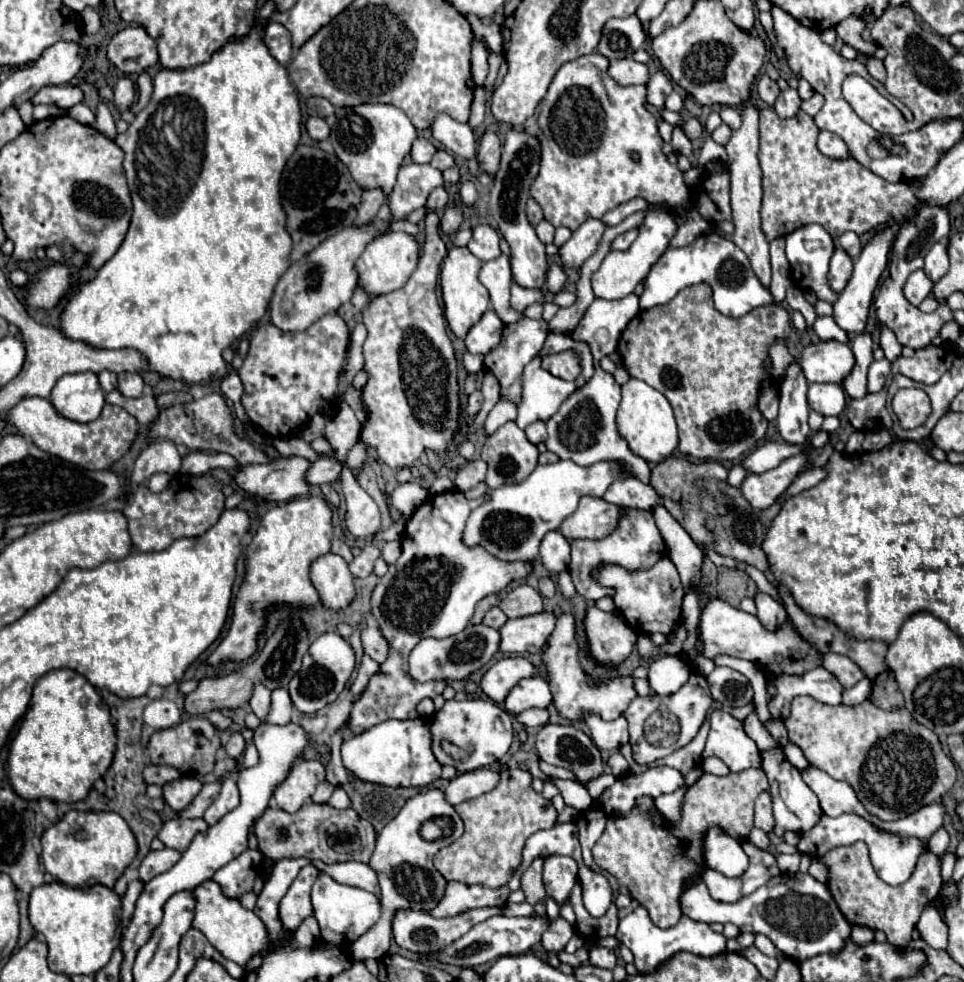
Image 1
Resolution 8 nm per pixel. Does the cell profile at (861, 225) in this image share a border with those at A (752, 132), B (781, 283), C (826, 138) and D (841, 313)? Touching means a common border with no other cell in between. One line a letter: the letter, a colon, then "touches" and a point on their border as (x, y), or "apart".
A: touches (761, 179)
B: touches (777, 236)
C: touches (825, 154)
D: touches (887, 223)

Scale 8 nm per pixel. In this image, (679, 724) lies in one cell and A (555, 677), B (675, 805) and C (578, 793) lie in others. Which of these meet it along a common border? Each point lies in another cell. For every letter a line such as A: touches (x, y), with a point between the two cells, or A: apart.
A: touches (629, 704)
B: apart
C: apart

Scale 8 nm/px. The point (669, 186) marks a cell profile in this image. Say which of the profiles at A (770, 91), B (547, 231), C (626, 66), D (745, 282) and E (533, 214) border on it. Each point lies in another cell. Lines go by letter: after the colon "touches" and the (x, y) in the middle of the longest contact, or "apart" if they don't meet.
A: apart
B: touches (550, 223)
C: touches (619, 82)
D: apart
E: touches (539, 205)

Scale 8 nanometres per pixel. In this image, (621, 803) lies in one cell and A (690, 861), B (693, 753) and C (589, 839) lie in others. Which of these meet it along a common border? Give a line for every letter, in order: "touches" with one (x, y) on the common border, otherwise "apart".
A: touches (631, 810)
B: touches (671, 767)
C: touches (603, 810)

